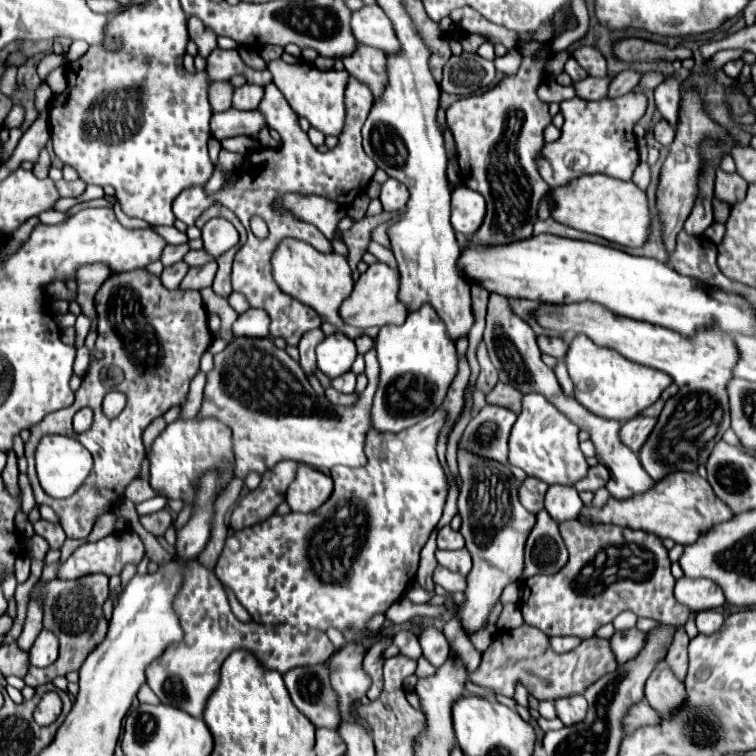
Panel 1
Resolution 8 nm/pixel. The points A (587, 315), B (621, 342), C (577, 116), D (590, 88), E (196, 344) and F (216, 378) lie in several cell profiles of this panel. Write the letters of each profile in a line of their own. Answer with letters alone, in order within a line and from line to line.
A B
C
D
E
F

